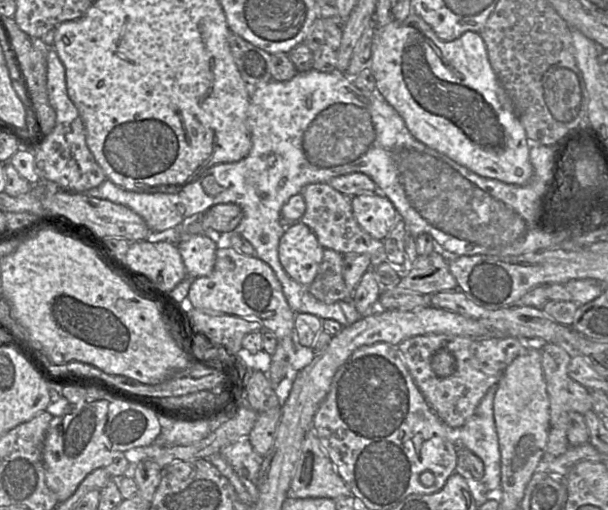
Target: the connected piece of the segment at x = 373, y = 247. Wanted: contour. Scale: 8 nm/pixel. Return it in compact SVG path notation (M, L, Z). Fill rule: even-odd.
M328 183L309 184L302 189L300 195L304 198L306 209L299 222L310 228L324 249L336 251L344 256L352 253L368 254L371 258L371 267L385 261L383 241L371 237L354 218L352 197L338 192Z

